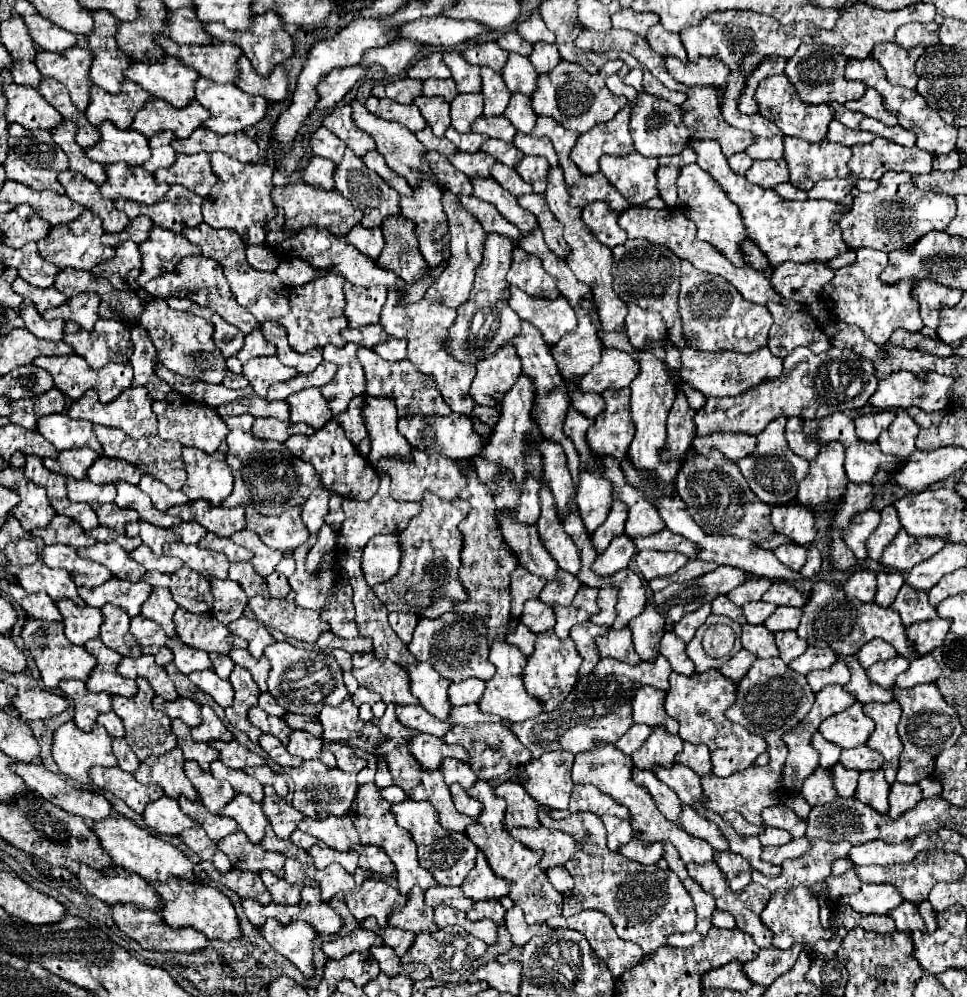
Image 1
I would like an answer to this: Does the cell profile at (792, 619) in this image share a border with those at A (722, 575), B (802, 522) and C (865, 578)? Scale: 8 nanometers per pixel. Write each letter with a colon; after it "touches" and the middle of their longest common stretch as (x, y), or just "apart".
A: apart
B: apart
C: apart

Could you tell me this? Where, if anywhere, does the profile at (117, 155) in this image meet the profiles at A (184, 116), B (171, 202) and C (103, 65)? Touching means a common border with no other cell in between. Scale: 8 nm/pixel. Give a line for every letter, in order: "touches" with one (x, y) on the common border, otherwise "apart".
A: touches (139, 132)
B: apart
C: apart

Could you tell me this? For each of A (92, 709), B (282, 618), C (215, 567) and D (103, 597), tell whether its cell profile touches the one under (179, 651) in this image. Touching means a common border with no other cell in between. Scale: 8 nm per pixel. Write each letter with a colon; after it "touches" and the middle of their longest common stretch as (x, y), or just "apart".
A: apart
B: apart
C: apart
D: apart

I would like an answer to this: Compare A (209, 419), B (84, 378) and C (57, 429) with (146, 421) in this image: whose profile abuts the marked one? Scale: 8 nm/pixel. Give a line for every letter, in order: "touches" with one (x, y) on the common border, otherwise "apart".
A: touches (156, 417)
B: touches (98, 396)
C: touches (79, 418)

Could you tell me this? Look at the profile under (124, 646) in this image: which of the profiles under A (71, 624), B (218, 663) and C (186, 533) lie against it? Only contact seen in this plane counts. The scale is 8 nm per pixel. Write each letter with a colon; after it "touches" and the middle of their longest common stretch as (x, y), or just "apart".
A: touches (101, 623)
B: apart
C: apart

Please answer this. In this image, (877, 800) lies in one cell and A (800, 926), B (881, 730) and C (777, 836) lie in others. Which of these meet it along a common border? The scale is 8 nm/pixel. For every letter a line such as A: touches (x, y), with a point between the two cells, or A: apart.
A: apart
B: touches (885, 777)
C: apart

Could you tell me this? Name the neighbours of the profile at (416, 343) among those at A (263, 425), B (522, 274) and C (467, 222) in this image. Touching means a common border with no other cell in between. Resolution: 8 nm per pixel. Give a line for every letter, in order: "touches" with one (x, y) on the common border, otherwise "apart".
A: apart
B: apart
C: touches (441, 302)

